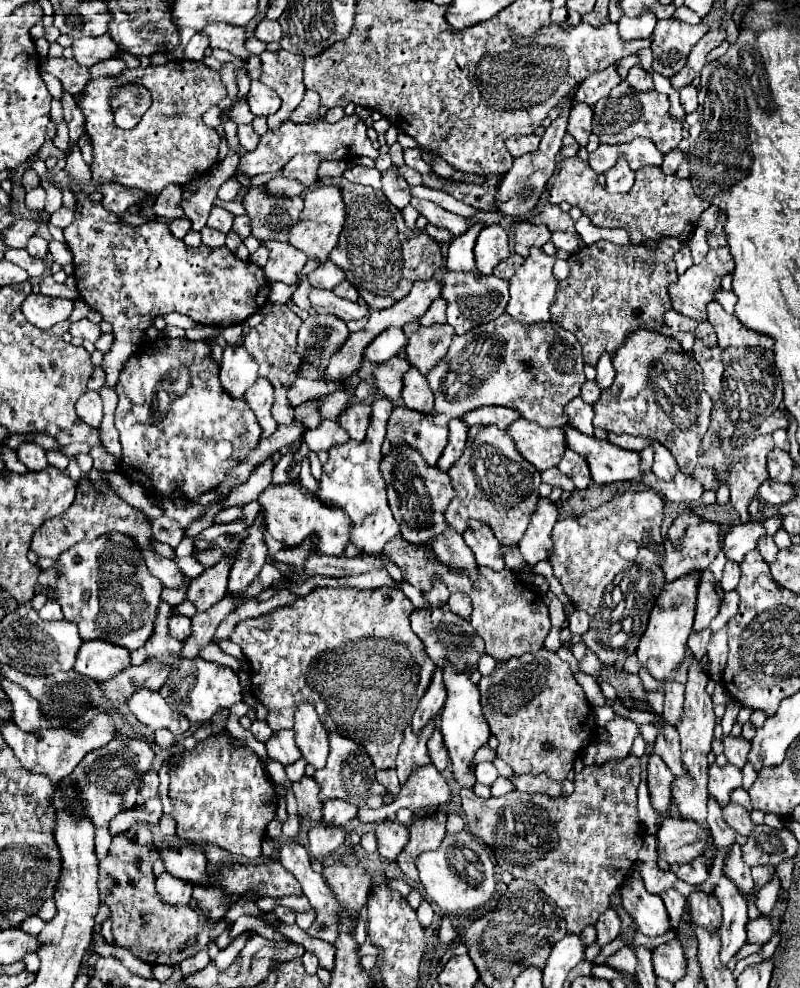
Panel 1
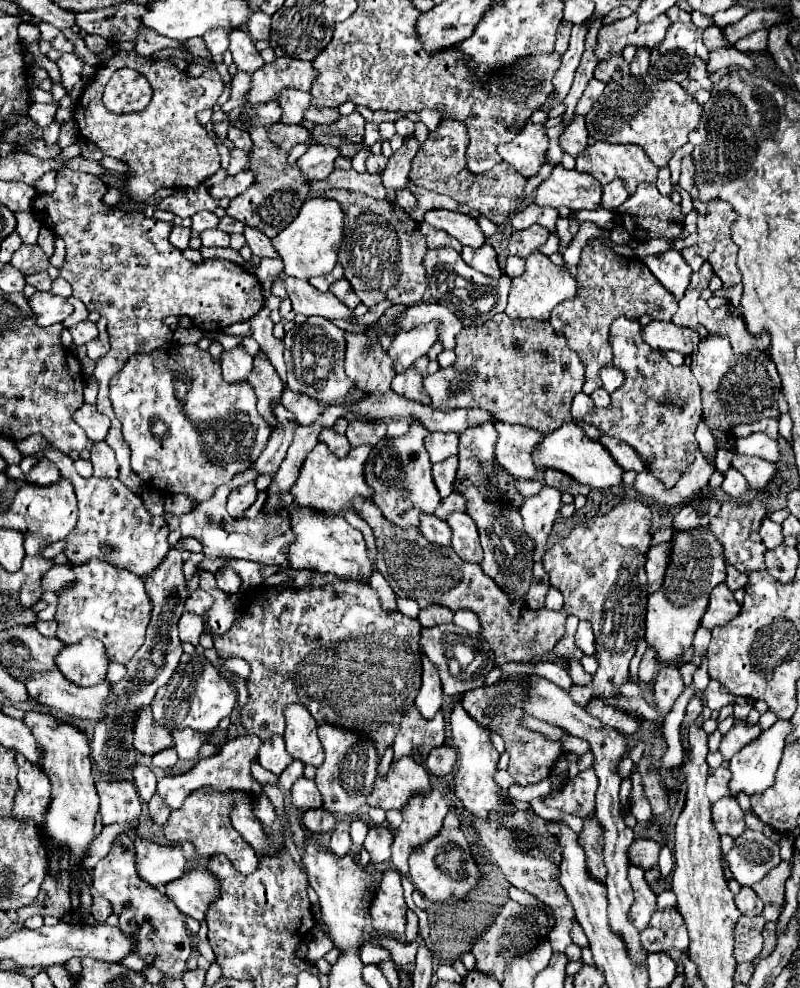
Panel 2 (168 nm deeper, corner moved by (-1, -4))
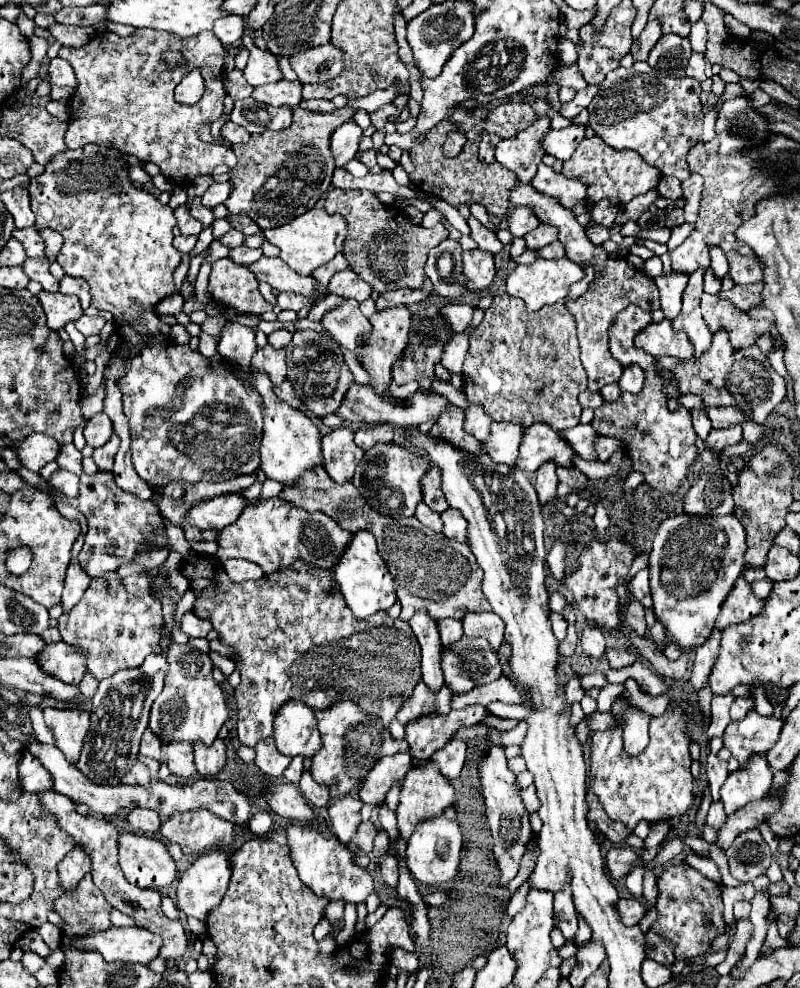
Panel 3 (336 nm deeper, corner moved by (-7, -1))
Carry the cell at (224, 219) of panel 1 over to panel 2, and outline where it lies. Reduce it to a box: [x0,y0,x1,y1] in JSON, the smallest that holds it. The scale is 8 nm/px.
[192,211,220,233]

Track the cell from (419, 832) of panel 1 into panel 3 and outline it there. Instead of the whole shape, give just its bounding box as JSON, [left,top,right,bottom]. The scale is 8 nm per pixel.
[396,762,454,842]

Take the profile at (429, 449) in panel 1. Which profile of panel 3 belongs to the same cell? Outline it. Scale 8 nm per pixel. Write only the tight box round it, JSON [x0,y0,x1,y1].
[428,410,482,454]

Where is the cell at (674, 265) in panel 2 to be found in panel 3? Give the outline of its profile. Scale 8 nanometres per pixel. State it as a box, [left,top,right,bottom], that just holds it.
[656,272,690,320]

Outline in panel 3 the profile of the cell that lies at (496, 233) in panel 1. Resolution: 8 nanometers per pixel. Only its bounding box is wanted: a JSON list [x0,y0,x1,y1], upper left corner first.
[462,250,496,290]

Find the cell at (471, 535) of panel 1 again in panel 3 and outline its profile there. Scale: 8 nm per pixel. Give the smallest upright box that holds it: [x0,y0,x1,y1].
[440,508,468,544]

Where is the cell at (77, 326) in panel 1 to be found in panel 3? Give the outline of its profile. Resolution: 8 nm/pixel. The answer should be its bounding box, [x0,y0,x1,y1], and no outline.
[76,316,106,336]

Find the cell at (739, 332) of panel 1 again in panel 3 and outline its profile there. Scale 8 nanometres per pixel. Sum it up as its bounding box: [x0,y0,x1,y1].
[702,294,762,350]

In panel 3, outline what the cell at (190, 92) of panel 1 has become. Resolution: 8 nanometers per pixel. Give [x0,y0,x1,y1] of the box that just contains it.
[58,28,236,186]

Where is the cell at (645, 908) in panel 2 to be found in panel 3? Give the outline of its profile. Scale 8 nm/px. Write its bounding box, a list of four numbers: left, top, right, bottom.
[618,900,646,926]

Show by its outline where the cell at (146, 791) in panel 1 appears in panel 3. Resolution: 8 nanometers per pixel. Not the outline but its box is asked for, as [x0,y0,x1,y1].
[122,762,150,786]

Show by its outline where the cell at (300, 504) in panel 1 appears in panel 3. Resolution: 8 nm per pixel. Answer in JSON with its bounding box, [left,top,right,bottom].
[332,530,396,618]

